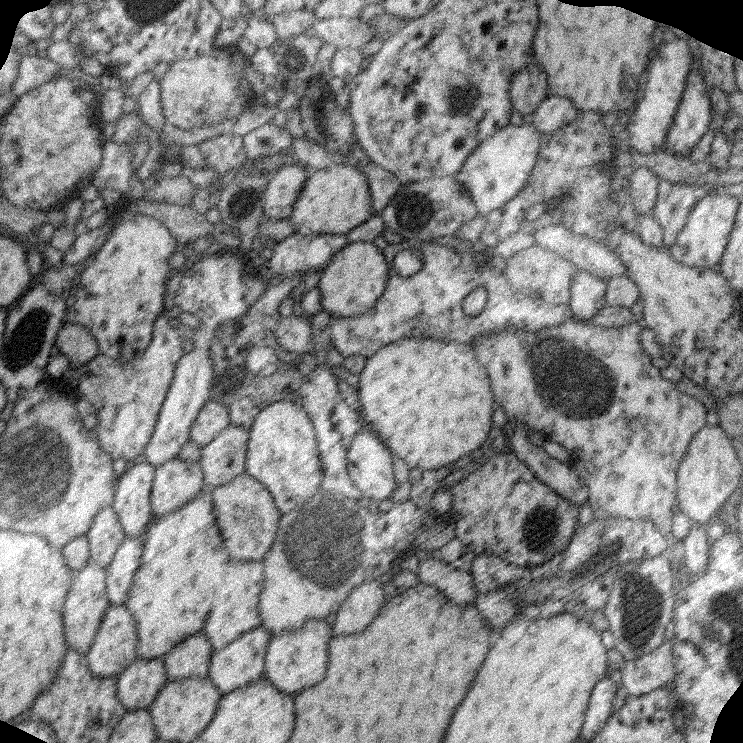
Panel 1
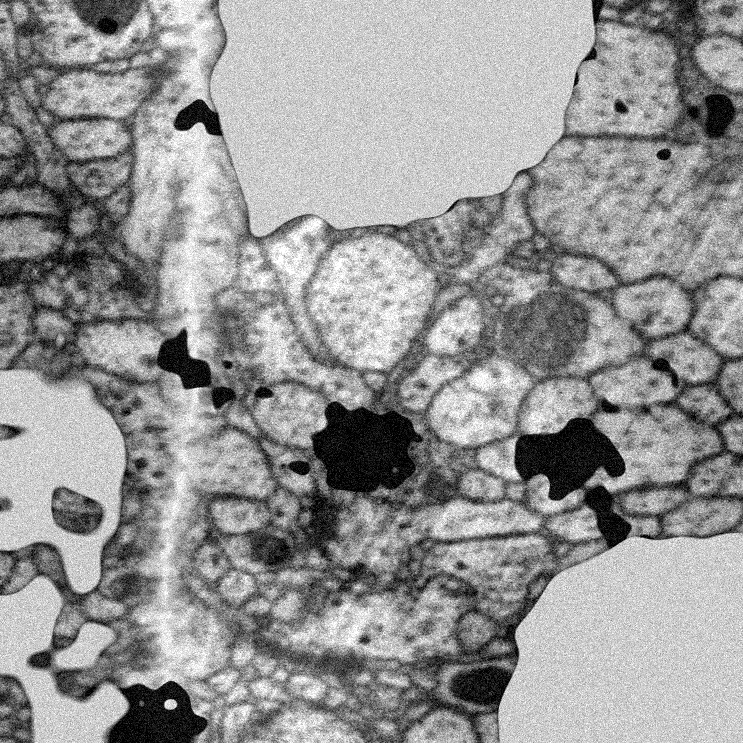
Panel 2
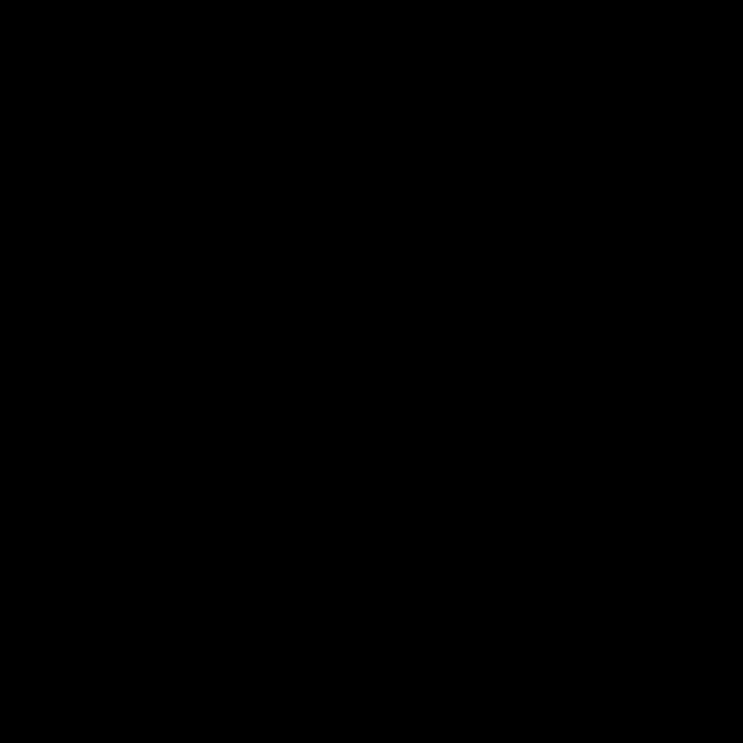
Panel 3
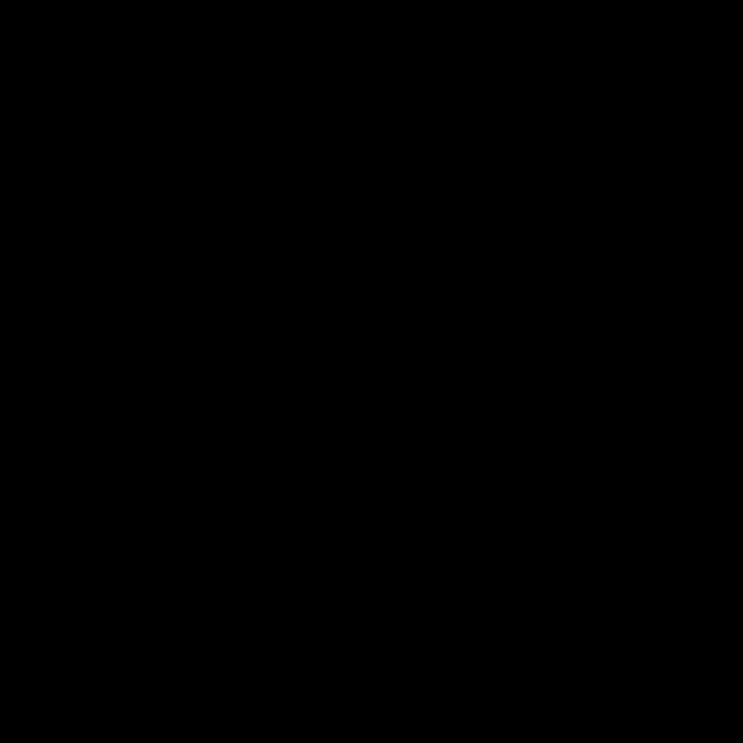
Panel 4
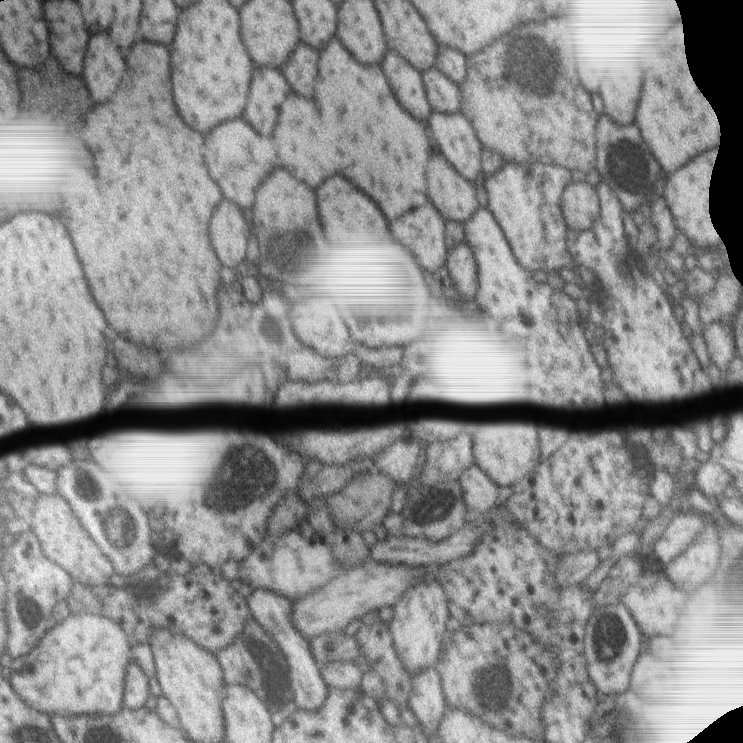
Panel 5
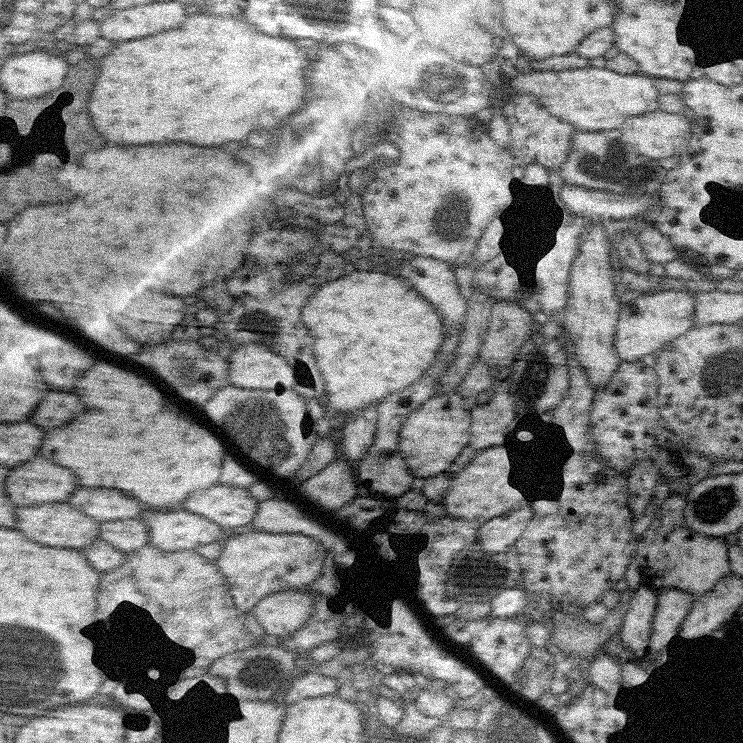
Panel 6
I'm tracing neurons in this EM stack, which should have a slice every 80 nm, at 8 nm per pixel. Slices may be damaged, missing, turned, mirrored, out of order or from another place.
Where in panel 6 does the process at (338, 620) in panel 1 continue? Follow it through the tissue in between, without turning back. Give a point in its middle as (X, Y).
(154, 321)

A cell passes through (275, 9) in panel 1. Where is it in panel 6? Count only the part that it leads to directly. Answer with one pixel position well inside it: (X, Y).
(671, 606)

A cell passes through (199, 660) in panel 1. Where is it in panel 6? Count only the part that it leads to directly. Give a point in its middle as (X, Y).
(55, 410)

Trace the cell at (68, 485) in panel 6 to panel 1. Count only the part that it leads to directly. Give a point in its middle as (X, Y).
(112, 648)

